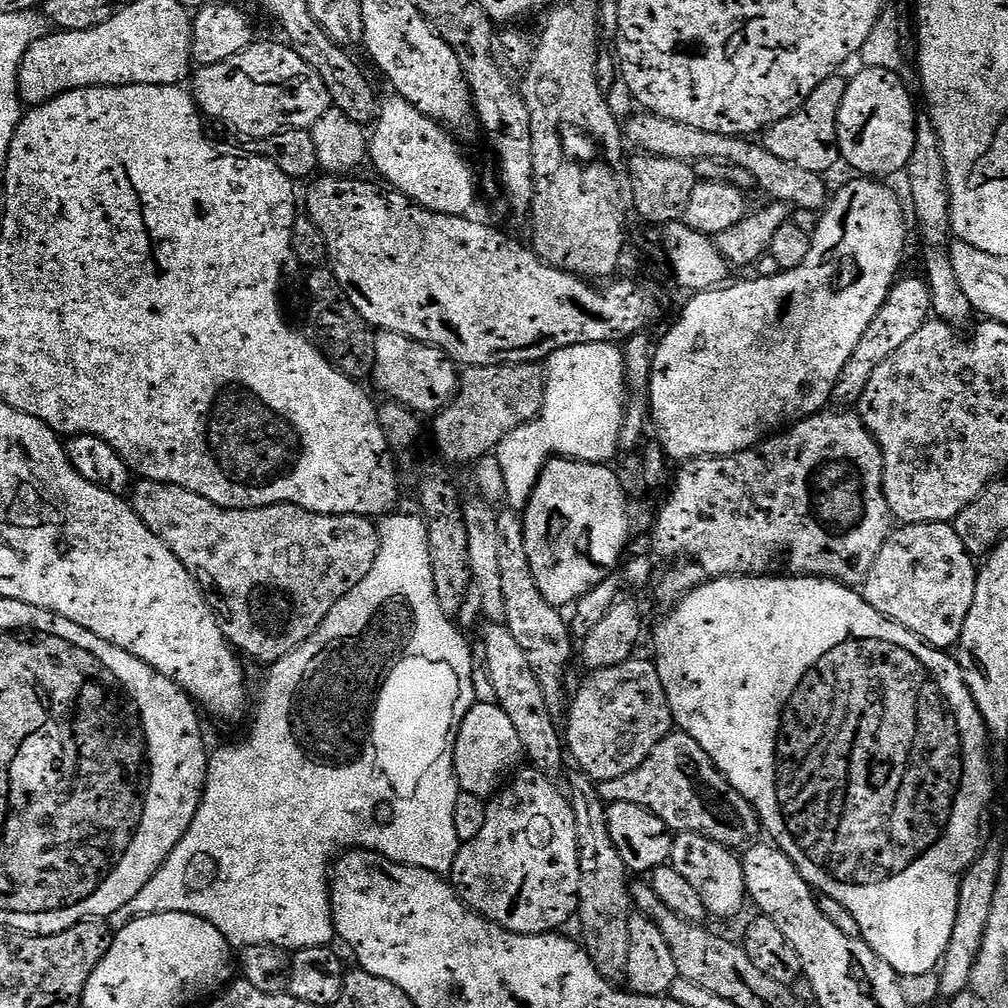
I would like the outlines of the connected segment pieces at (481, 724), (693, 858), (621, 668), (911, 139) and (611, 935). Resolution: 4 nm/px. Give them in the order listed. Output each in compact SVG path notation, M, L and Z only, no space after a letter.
M495 702L473 703L461 716L452 742L452 770L461 793L481 798L491 797L501 787L505 777L517 767L516 755L519 757L521 752L514 722L510 722L506 710L502 710Z
M681 832L672 842L671 868L678 872L698 894L705 913L728 920L746 905L744 866L731 856L729 849L718 840L711 840L701 832Z
M633 658L618 666L598 668L588 674L568 708L568 725L562 728L562 740L570 760L577 764L575 767L590 781L603 782L630 774L630 770L637 768L648 757L650 750L670 735L673 728L672 711L664 696L655 663L651 659Z
M861 67L856 77L851 77L846 86L846 94L842 98L842 106L838 110L836 123L836 141L840 147L840 160L853 168L853 173L864 178L888 178L895 172L903 173L910 162L914 150L918 116L912 109L912 96L899 76L899 71L890 68Z
M602 830L600 842L578 840L579 848L579 906L576 920L580 922L582 930L581 945L591 958L592 965L604 980L612 982L614 978L621 979L624 974L626 962L629 961L629 922L632 916L632 898L630 890L626 888L628 871L622 862L606 830Z

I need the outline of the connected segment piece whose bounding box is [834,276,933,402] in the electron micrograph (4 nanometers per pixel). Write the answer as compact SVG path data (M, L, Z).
M908 276L905 280L904 277L897 279L892 289L888 291L882 310L878 310L878 314L874 314L874 322L866 326L862 342L858 342L854 354L850 354L850 362L842 366L842 374L836 383L835 399L859 401L866 382L870 382L870 374L874 374L874 370L882 366L882 362L886 362L890 354L894 354L894 350L899 350L908 339L918 334L920 327L928 323L932 311L932 290L928 286L927 279L918 280L914 276Z

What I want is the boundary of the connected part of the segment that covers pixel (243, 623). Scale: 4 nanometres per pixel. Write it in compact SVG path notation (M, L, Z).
M140 480L137 485L137 488L135 485L130 492L130 497L132 496L130 507L135 512L136 517L156 535L157 539L168 548L177 562L188 571L189 576L196 581L196 586L203 595L204 603L208 605L216 625L219 626L220 632L229 645L237 653L245 652L250 659L261 660L264 666L275 664L277 660L294 651L299 644L306 643L316 633L318 626L322 626L326 614L330 614L332 607L343 596L350 594L350 590L354 590L354 586L358 586L358 582L362 582L362 578L366 578L366 574L370 574L370 566L374 566L380 537L377 525L371 519L363 516L323 516L322 514L307 512L293 504L275 504L265 508L247 508L246 510L219 508L210 502L206 502L198 494L190 494L178 486L156 484L152 480Z

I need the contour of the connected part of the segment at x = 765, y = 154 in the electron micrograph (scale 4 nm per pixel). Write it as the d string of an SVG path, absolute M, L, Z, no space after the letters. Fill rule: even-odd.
M651 114L629 115L623 125L622 132L632 144L637 144L642 151L648 152L649 157L662 160L686 160L695 162L702 159L712 159L729 169L741 168L749 172L760 183L762 191L773 201L780 201L795 208L805 208L815 213L829 203L830 188L824 185L825 177L819 172L802 170L790 162L782 162L782 158L774 158L770 150L766 150L763 143L753 142L743 136L719 136L702 130L694 130L694 126L675 124L672 120L663 120L660 116ZM756 143L756 144L752 144Z

